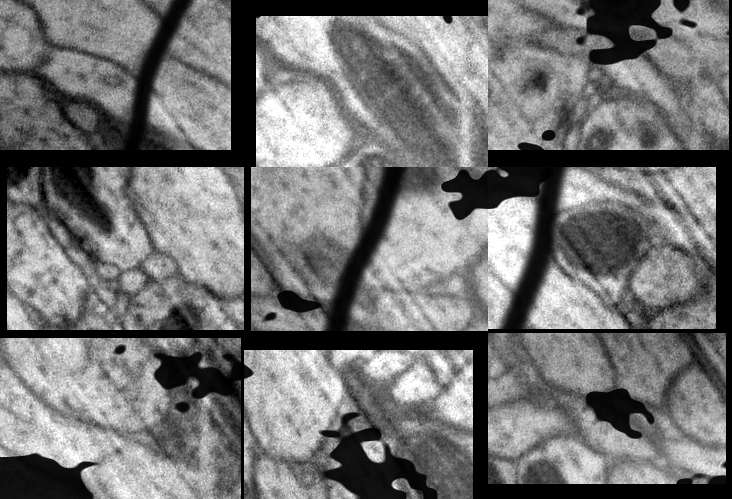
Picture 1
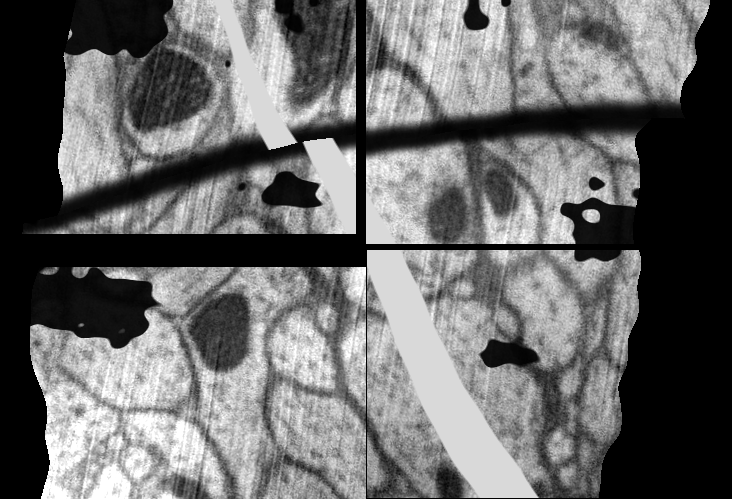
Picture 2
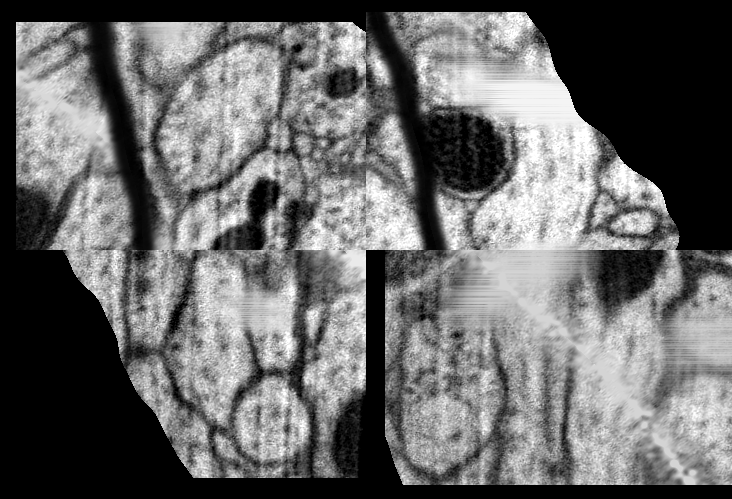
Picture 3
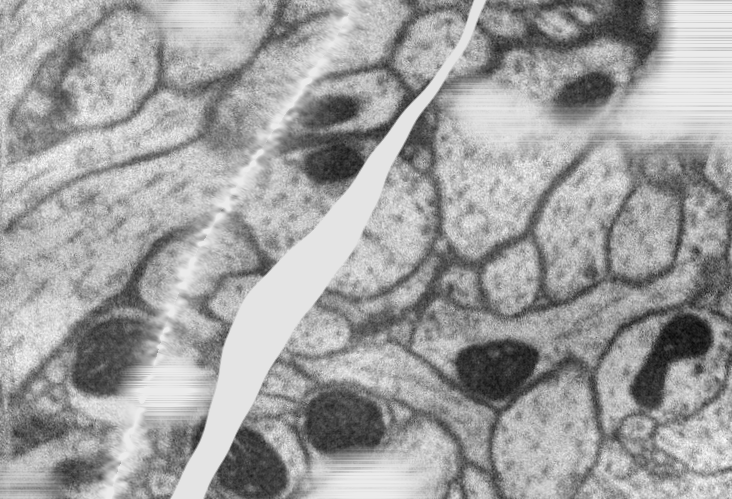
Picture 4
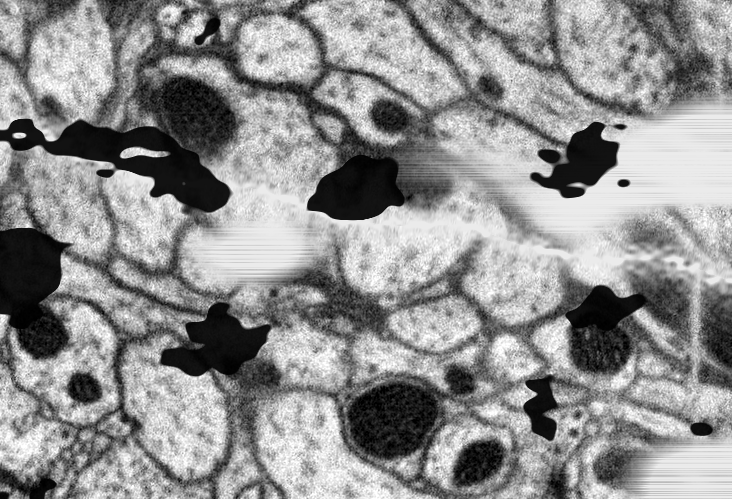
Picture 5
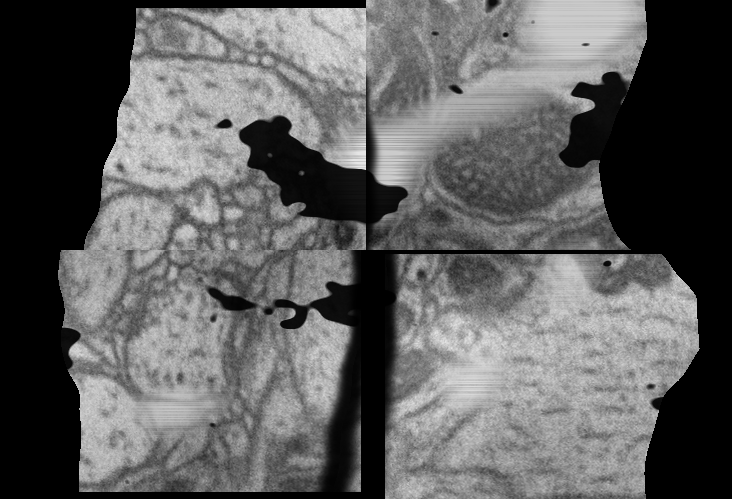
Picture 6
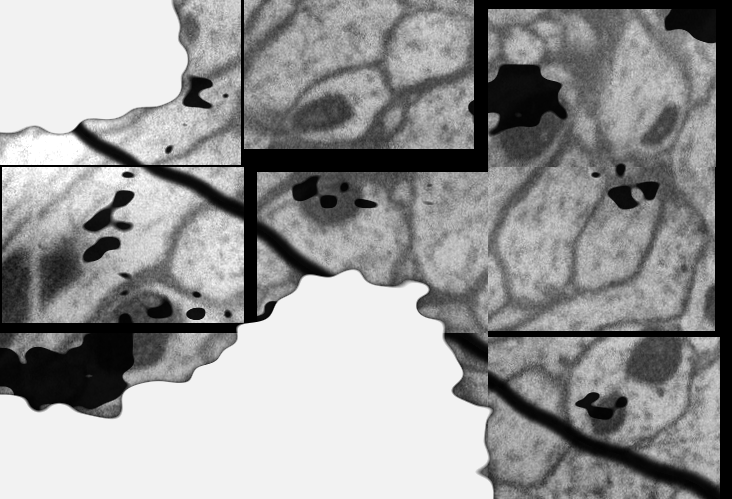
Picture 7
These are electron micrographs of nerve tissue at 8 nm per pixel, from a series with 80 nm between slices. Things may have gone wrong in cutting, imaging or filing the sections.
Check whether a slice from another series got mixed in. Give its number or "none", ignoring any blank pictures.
6

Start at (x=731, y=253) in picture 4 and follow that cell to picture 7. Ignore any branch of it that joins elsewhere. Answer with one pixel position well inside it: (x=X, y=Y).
(x=704, y=321)

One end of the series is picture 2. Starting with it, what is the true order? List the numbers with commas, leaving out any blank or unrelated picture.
2, 4, 7, 5, 3, 1

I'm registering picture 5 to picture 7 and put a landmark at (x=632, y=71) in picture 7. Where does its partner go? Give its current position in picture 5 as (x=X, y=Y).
(x=91, y=59)

